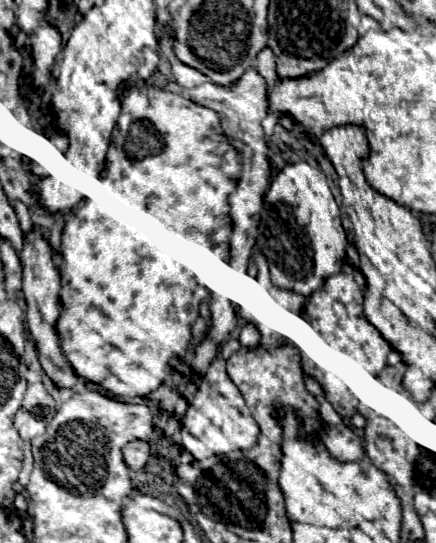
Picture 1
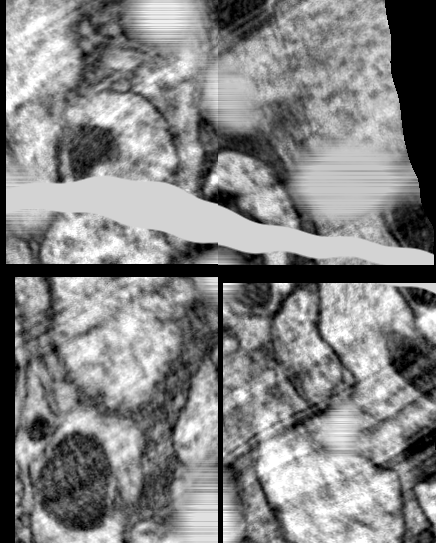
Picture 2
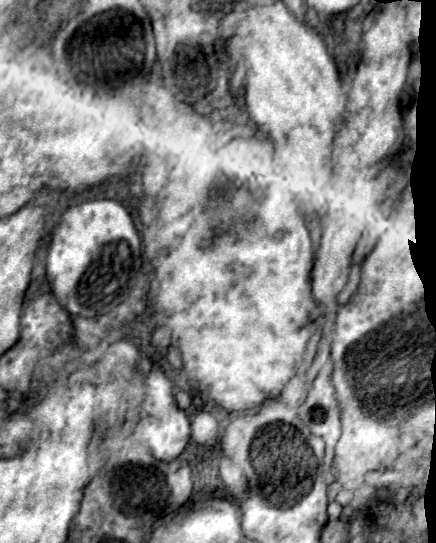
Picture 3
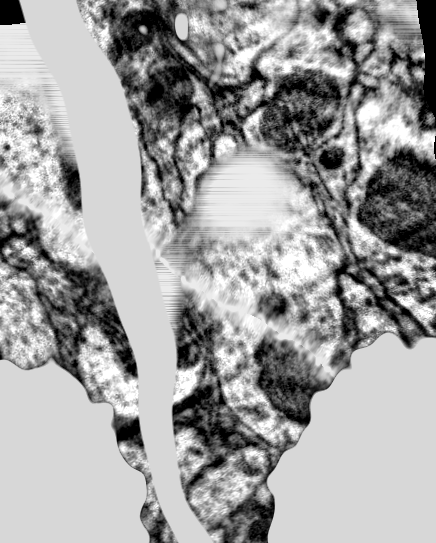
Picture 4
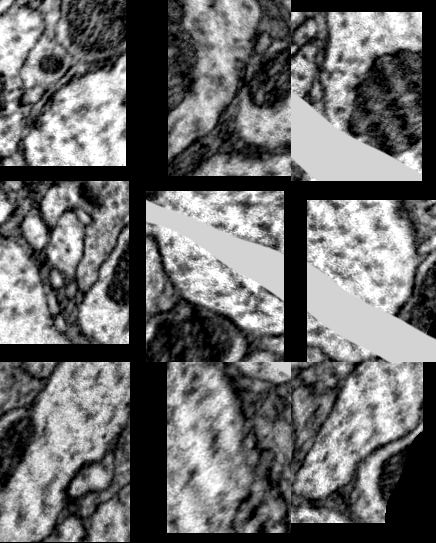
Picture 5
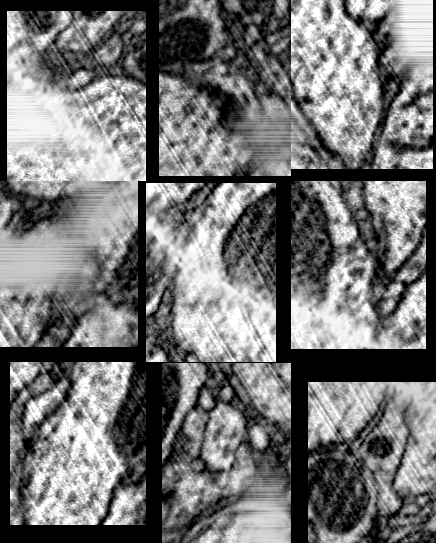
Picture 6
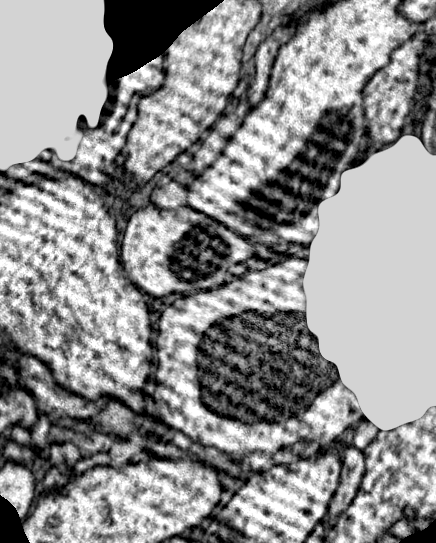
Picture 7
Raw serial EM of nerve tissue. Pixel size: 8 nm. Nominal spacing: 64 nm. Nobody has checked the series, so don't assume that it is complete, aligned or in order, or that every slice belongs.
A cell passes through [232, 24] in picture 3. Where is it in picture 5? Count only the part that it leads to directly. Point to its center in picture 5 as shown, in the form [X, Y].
[247, 509]

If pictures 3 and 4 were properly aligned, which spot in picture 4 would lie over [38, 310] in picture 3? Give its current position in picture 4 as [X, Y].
[61, 305]

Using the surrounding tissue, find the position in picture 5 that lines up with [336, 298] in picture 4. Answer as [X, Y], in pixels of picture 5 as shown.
[333, 54]

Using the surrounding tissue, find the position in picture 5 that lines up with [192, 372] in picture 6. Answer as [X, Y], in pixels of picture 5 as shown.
[88, 313]

